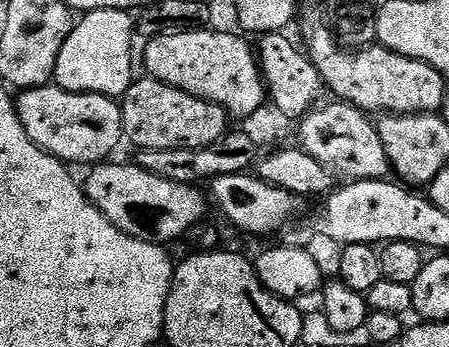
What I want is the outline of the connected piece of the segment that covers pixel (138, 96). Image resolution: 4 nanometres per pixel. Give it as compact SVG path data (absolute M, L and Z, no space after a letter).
M137 77L122 94L120 111L124 117L124 138L127 141L132 141L133 147L141 150L146 148L194 148L197 150L203 146L214 144L214 140L229 133L230 115L218 104L190 96L185 90L167 86L166 83L158 81L157 78L143 77Z

